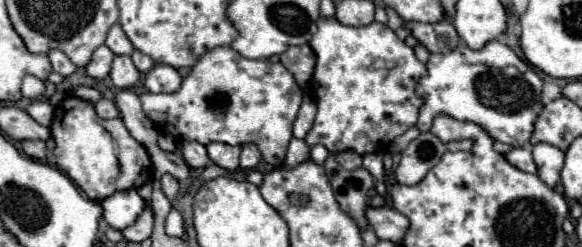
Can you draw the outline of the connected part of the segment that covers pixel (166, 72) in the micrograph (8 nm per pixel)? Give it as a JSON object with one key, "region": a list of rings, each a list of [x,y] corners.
{"region":[[[156,65],[152,71],[146,73],[144,87],[152,93],[176,93],[180,89],[184,77],[168,65]]]}

